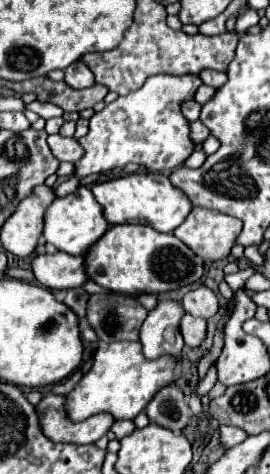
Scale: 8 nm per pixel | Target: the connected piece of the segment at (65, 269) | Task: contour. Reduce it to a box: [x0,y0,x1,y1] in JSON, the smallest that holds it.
[33,251,89,289]

